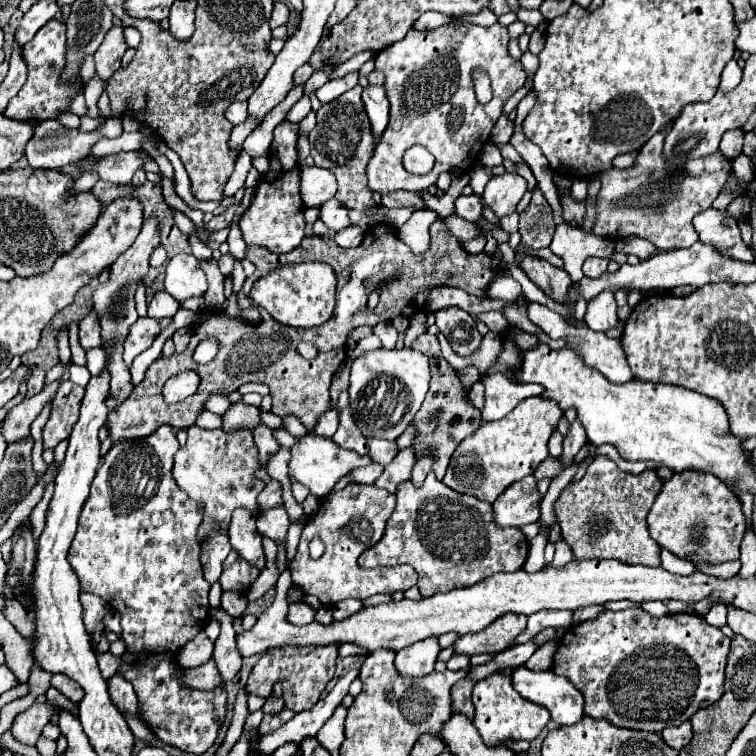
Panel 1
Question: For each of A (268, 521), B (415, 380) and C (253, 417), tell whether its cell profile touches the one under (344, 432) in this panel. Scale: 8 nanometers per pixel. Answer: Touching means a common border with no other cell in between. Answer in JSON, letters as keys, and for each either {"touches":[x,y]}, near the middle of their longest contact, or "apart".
{"A":"apart","B":{"touches":[355,424]},"C":"apart"}

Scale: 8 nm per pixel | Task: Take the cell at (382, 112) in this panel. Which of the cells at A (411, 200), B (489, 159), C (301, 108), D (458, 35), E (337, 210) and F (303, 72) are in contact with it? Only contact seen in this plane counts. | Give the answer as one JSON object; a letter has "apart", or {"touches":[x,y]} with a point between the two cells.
{"A":"apart","B":"apart","C":"apart","D":{"touches":[389,111]},"E":"apart","F":"apart"}

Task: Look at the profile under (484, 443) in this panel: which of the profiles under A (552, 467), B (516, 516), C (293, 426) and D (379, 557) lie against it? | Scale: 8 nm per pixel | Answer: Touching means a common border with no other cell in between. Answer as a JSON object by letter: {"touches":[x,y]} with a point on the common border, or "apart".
{"A":{"touches":[540,463]},"B":{"touches":[511,484]},"C":"apart","D":{"touches":[464,493]}}

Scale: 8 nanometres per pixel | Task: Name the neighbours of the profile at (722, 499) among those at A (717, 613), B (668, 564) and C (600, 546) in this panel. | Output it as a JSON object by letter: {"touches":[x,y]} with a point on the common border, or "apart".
{"A":"apart","B":{"touches":[678,556]},"C":{"touches":[647,516]}}

